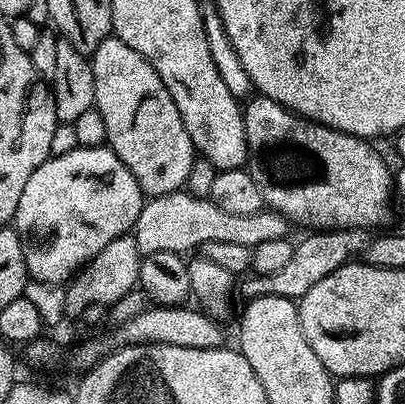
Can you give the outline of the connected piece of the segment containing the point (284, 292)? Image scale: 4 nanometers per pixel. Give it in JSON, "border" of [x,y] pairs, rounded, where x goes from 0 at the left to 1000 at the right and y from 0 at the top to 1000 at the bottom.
{"border":[[[840,562],[832,567],[785,567],[756,577],[746,594],[726,601],[721,639],[684,671],[659,681],[610,678],[583,700],[585,738],[615,745],[644,730],[679,730],[704,740],[738,743],[770,705],[783,705],[810,686],[810,676],[830,676],[854,651],[881,644],[914,604],[916,584],[889,562]]]}

